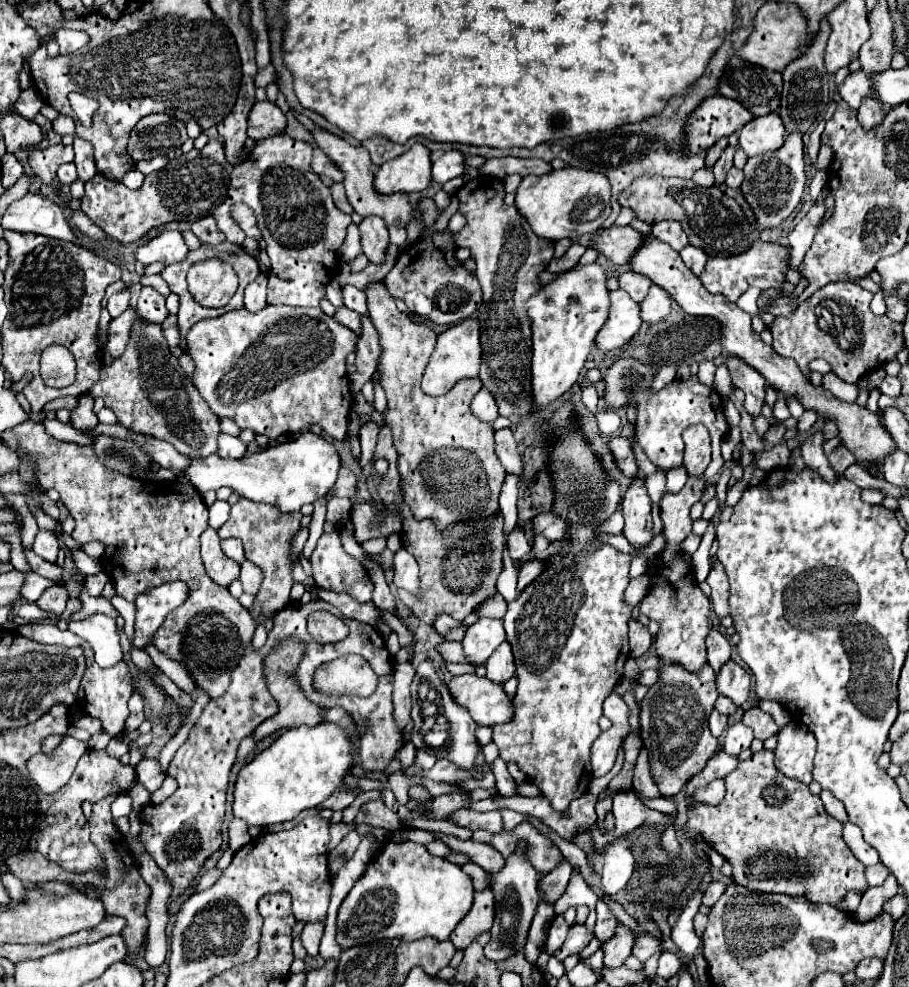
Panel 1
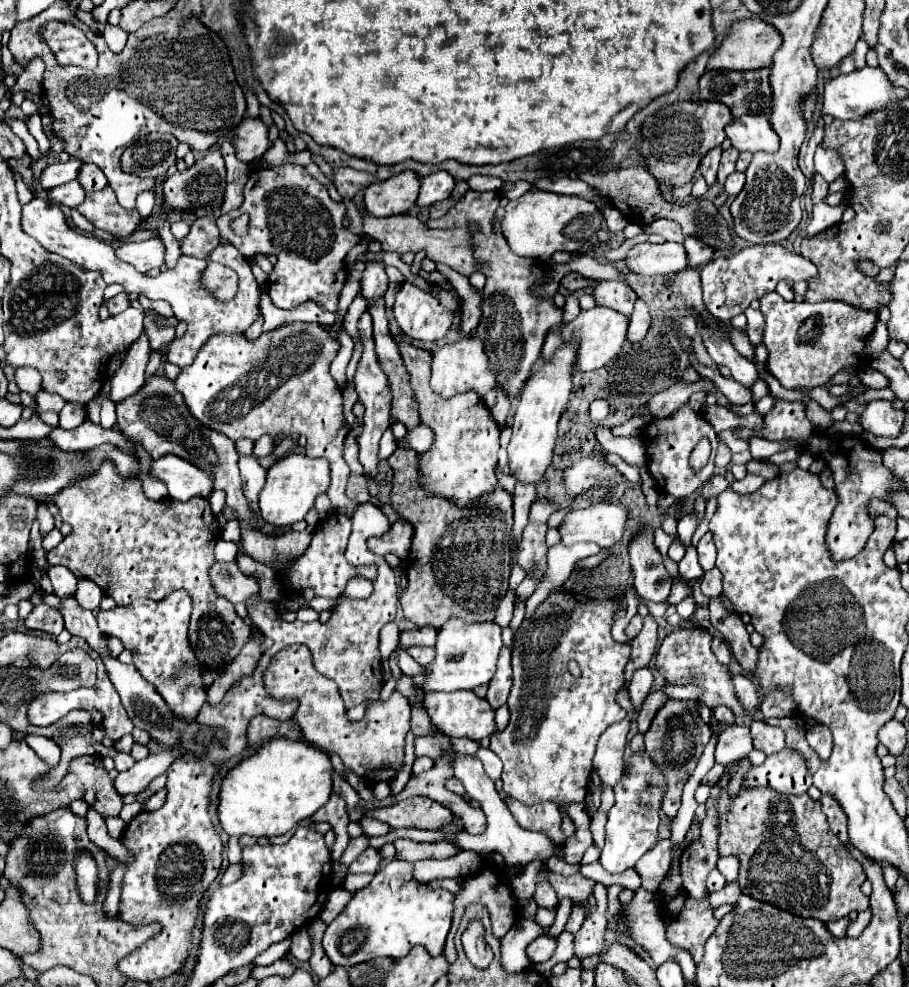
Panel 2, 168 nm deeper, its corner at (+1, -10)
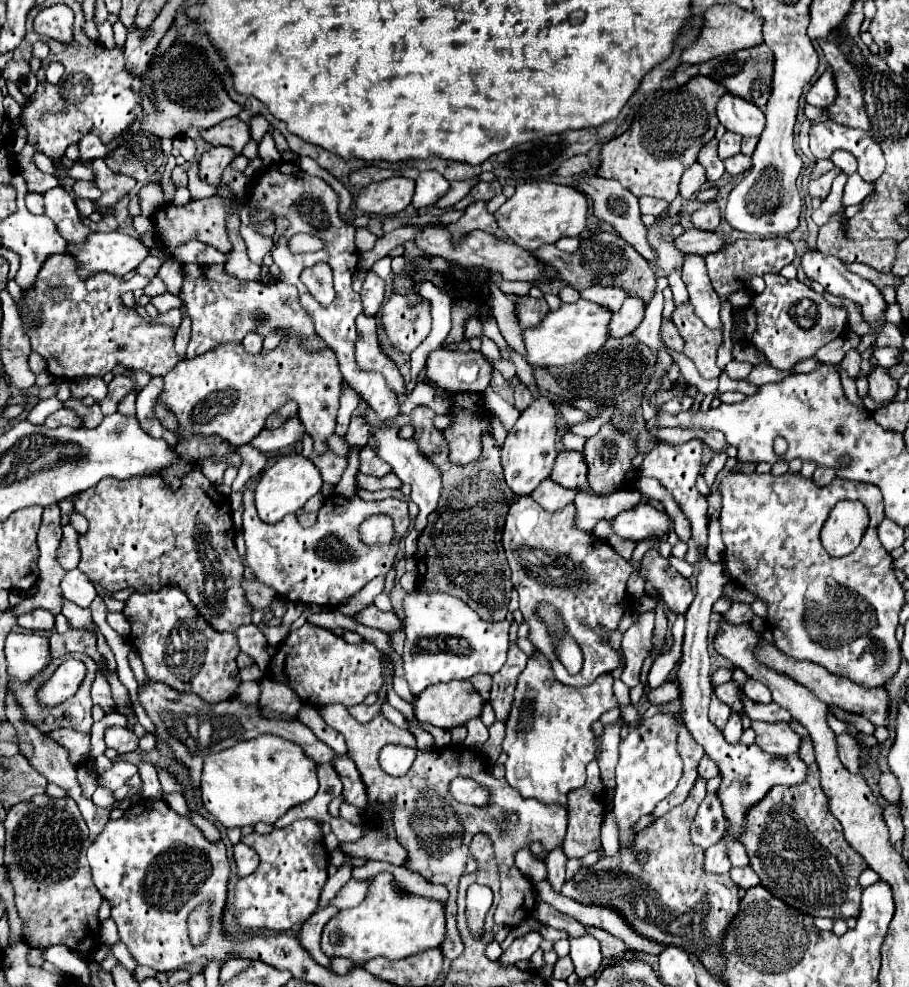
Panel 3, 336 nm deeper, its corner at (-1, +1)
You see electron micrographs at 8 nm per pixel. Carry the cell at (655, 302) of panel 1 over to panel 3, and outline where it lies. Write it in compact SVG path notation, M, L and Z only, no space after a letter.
M628 297L624 301L624 305L620 307L620 311L616 311L612 315L612 323L608 325L610 337L618 339L618 337L624 337L624 335L630 335L638 327L638 323L642 321L644 309L646 309L646 305L640 299Z

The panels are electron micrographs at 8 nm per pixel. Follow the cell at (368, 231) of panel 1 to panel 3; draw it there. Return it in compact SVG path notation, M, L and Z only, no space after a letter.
M368 271L366 281L362 285L362 291L360 291L362 307L364 307L366 317L376 317L376 313L378 313L382 301L384 301L384 285L386 283L378 275Z

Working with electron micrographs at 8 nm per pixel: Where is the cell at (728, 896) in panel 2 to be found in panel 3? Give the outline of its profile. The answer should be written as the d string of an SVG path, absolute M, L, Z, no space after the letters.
M750 867L732 869L732 871L730 871L730 877L732 877L732 881L736 881L738 887L742 887L742 889L750 889L750 887L754 887L756 883L760 883L760 881L758 881L758 875L756 875Z

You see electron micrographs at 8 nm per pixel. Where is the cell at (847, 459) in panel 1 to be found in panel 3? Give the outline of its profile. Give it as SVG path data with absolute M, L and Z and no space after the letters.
M818 467L818 469L814 471L814 475L812 475L812 481L814 481L818 487L824 487L824 485L828 485L828 483L836 477L834 473L836 473L836 469L828 469L828 467L826 467L826 469L824 469L824 467L820 469L820 467Z

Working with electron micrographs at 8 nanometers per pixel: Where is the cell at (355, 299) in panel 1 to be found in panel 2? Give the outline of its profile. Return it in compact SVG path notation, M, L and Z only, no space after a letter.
M364 312L358 320L358 332L360 332L360 340L362 340L362 358L358 362L358 368L356 368L356 374L354 374L354 386L356 386L356 392L358 392L358 398L360 402L364 404L366 412L364 412L364 418L362 418L362 424L364 424L364 432L362 436L358 438L358 444L360 444L360 462L364 466L364 474L370 474L370 476L376 476L376 468L378 468L378 442L382 438L382 434L388 430L390 426L390 390L388 390L388 382L386 382L386 376L382 374L382 368L378 364L378 358L376 358L376 352L374 352L374 338L372 338L372 316L368 312Z

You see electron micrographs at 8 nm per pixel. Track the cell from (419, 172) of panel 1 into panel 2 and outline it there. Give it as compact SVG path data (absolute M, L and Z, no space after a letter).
M404 170L384 182L374 182L364 190L364 206L372 216L404 214L416 202L420 176Z

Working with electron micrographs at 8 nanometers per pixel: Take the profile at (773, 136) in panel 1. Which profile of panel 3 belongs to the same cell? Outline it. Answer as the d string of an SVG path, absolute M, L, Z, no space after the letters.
M724 93L716 105L716 115L728 131L740 133L744 137L758 137L764 131L764 113L754 103L748 103L738 95Z

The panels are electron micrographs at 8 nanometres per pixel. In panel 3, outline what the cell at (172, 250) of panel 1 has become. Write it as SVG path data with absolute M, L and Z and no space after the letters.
M112 231L112 233L92 233L88 235L88 243L84 243L84 247L68 247L68 253L74 257L76 271L82 279L92 277L94 273L112 273L116 277L124 277L148 257L148 247L140 239L134 239L120 231Z

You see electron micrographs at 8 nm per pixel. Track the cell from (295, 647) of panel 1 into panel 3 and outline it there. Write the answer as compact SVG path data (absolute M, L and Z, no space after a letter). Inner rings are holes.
M332 705L332 707L322 707L318 709L320 715L324 717L324 721L334 727L338 733L344 735L344 741L346 741L346 747L348 747L348 757L356 763L356 769L360 771L360 777L362 777L362 783L366 785L366 795L368 795L368 807L366 807L366 817L368 819L378 819L378 813L382 813L386 809L388 803L392 803L392 795L396 795L394 803L392 803L392 823L394 823L394 831L396 831L396 841L408 851L408 861L404 863L404 867L408 867L410 871L414 873L420 873L426 881L430 883L438 883L438 885L444 885L448 891L450 891L450 935L446 935L444 943L442 943L442 953L444 957L448 959L456 959L462 951L464 951L464 943L462 943L462 937L458 933L458 927L456 927L456 897L458 897L458 879L464 875L464 873L472 873L476 871L478 863L476 859L472 857L470 853L470 843L472 843L472 837L476 833L488 833L492 843L494 843L494 851L496 851L496 859L498 859L498 867L500 867L500 879L502 879L502 899L500 899L500 905L496 907L496 913L494 913L494 923L498 925L506 925L506 927L514 927L518 925L520 921L528 919L536 907L536 895L534 895L534 889L532 889L532 881L522 873L518 871L518 867L514 865L514 855L520 851L520 849L530 849L532 843L540 843L542 845L542 853L540 855L534 855L536 859L544 861L548 857L550 851L554 851L556 847L562 847L562 841L564 841L564 835L566 835L566 823L568 823L568 815L566 815L566 809L564 807L558 807L558 805L544 805L536 799L522 799L518 791L514 791L506 779L494 779L492 773L490 773L490 765L488 765L488 759L482 757L480 751L468 751L464 745L452 745L452 747L442 747L440 753L426 753L426 751L418 751L416 755L416 761L414 765L410 767L410 773L402 775L402 777L390 777L388 773L382 771L382 767L378 765L378 753L380 749L386 745L386 743L398 743L398 745L406 745L406 747L416 747L416 739L414 735L408 731L408 729L400 729L396 725L392 725L390 721L386 721L382 715L376 715L372 721L368 723L358 723L354 721L354 717L348 715L346 707L344 705ZM456 777L472 777L474 781L486 785L492 793L492 803L482 809L482 807L474 807L474 805L466 805L466 803L458 803L452 799L450 795L450 781L456 779ZM508 813L516 813L518 815L518 821L512 823L508 819Z

